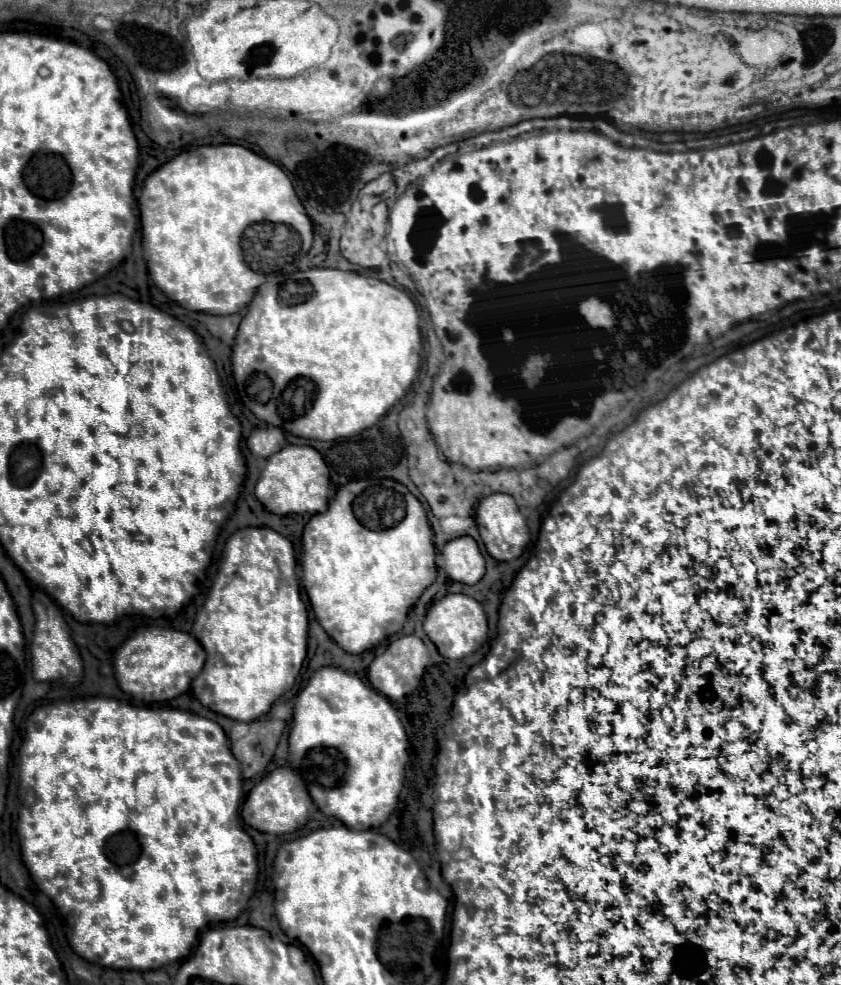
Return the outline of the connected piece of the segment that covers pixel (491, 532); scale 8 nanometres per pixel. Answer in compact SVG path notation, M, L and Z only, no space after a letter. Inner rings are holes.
M489 494L485 496L475 512L475 522L481 534L481 540L487 548L487 552L499 560L499 562L507 562L507 560L515 560L523 554L527 542L529 542L529 528L525 522L525 516L519 512L515 500L509 494ZM501 544L507 544L507 550L501 550Z

